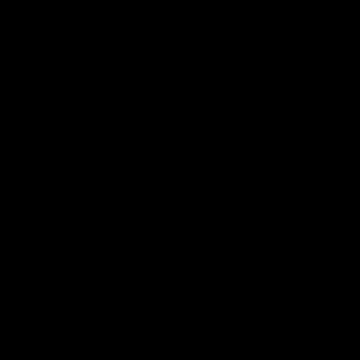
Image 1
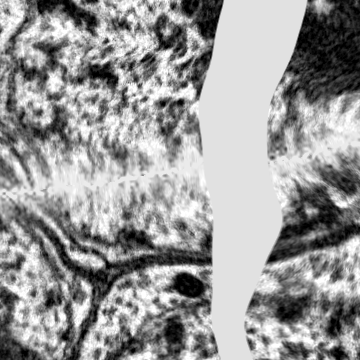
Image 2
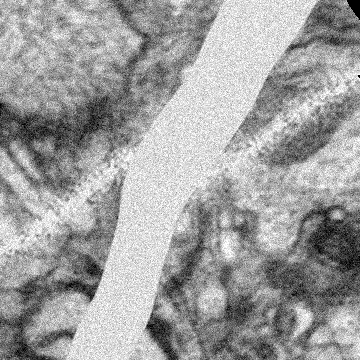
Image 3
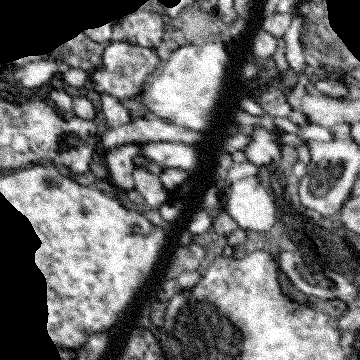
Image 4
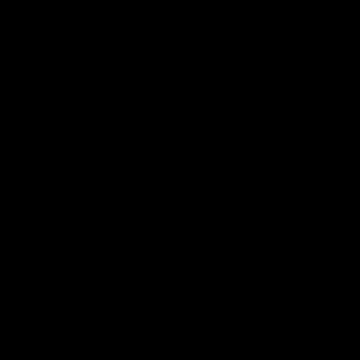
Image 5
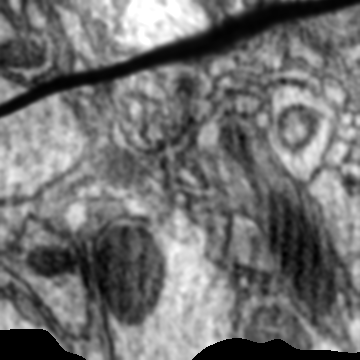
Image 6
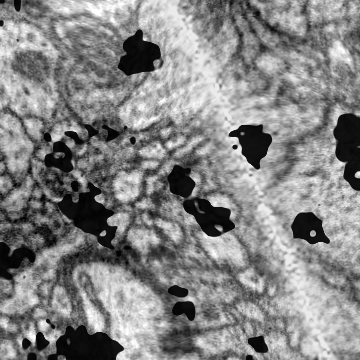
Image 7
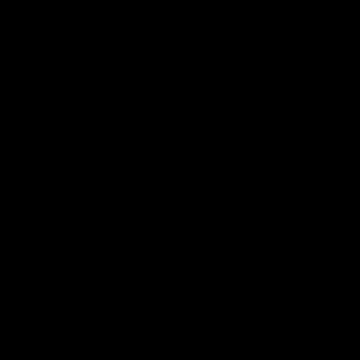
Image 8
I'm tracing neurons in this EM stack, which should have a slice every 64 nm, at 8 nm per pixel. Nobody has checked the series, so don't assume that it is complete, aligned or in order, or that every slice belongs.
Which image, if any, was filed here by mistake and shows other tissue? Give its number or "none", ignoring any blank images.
2

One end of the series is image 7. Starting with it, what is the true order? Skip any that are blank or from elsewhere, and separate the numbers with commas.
7, 3, 4, 6

